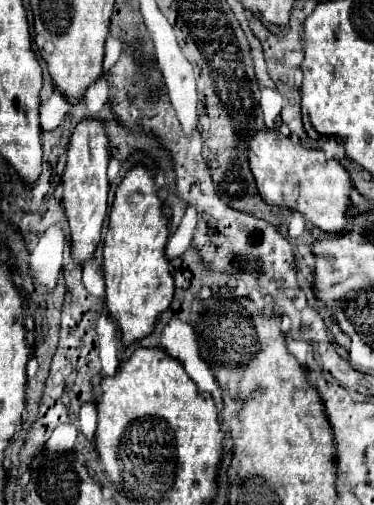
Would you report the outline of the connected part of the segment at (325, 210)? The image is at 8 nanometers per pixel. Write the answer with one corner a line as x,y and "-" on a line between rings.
266,129
250,141
250,169
254,173
258,193
268,205
300,211
312,225
328,233
340,233
346,229
354,183
342,163
328,159
322,149
296,145
278,131

